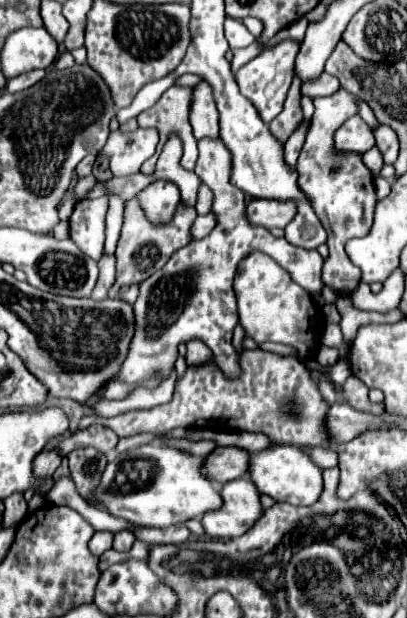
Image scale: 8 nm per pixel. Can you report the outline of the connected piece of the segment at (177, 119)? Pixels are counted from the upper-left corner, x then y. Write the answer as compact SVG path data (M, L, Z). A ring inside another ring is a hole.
M170 87L170 89L166 89L166 91L162 93L162 97L160 97L150 109L142 111L142 113L136 117L136 121L138 121L140 127L156 127L158 133L160 133L158 149L156 149L156 153L142 165L142 173L152 175L152 173L156 171L158 155L160 155L164 143L168 141L168 137L170 137L172 133L176 133L176 135L182 139L182 143L184 143L184 157L182 157L180 165L184 165L184 169L188 169L188 171L194 169L194 165L196 165L198 159L198 147L197 141L193 135L192 125L188 123L188 111L190 111L190 87Z

